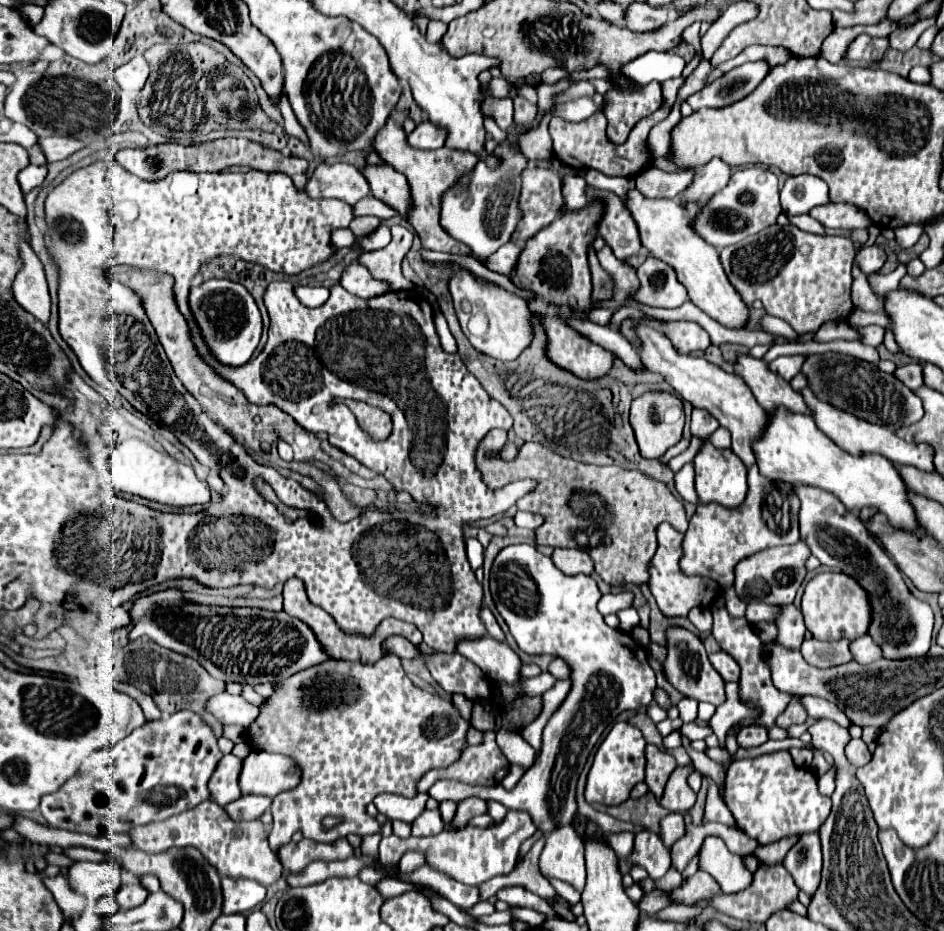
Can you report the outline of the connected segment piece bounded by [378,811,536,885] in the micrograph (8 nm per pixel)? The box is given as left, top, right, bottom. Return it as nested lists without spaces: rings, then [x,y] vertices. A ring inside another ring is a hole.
[[[508,811],[502,823],[494,823],[486,829],[462,827],[462,829],[444,829],[432,837],[408,837],[400,839],[396,835],[382,837],[380,841],[380,863],[396,865],[406,851],[422,851],[428,857],[428,865],[452,875],[466,885],[482,885],[496,875],[508,875],[516,865],[520,845],[536,833],[534,821],[524,811]]]

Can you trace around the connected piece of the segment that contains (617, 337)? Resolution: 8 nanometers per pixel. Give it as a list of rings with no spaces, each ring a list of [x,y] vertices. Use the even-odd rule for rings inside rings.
[[[572,319],[570,325],[572,325],[576,331],[580,331],[582,335],[586,335],[588,339],[592,339],[594,343],[598,343],[598,345],[602,345],[604,349],[612,351],[612,353],[614,353],[618,359],[622,359],[630,369],[642,371],[642,361],[640,361],[638,353],[636,353],[636,351],[632,349],[632,345],[630,345],[620,333],[616,333],[614,329],[596,325],[596,323],[592,323],[592,321],[576,321],[576,319]]]

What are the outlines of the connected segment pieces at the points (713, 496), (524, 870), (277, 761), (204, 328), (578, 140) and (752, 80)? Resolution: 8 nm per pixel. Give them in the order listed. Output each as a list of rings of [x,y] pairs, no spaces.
[[[704,443],[694,457],[694,469],[696,469],[696,491],[700,497],[700,503],[718,503],[722,507],[734,509],[738,507],[746,497],[746,465],[740,461],[740,457],[730,449],[716,449],[712,443]]]
[[[540,837],[540,839],[532,845],[532,849],[530,849],[528,855],[524,857],[524,861],[520,861],[520,863],[514,867],[514,871],[510,873],[512,885],[522,885],[522,887],[526,887],[528,891],[532,891],[532,893],[536,893],[536,895],[540,895],[540,897],[544,897],[544,899],[556,897],[556,899],[560,901],[560,905],[568,909],[568,903],[554,891],[554,887],[546,881],[546,877],[542,877],[542,873],[540,873],[540,869],[538,869],[538,857],[540,857],[540,853],[542,853],[542,849],[544,849],[545,841],[545,837]]]
[[[252,751],[242,765],[240,789],[242,793],[276,797],[300,783],[300,769],[292,757],[280,753]]]
[[[230,279],[204,281],[202,285],[190,289],[188,305],[202,333],[204,343],[208,345],[212,357],[218,363],[228,365],[228,367],[240,367],[252,357],[260,341],[262,317],[252,295],[240,283],[234,283]]]
[[[662,105],[656,113],[652,113],[648,119],[640,121],[634,129],[632,129],[632,139],[628,139],[626,143],[622,145],[616,145],[612,143],[608,137],[606,137],[606,129],[604,129],[604,113],[602,111],[596,111],[592,117],[588,117],[586,121],[582,123],[568,123],[564,119],[558,119],[558,117],[552,117],[550,119],[550,137],[554,141],[554,155],[568,167],[572,169],[596,169],[604,175],[622,175],[622,177],[634,177],[638,173],[644,171],[646,165],[652,163],[652,155],[650,155],[650,149],[648,149],[648,133],[650,129],[664,121],[670,113],[670,107],[668,105]]]
[[[762,61],[758,63],[746,63],[738,69],[732,69],[722,79],[714,81],[712,85],[704,87],[702,91],[688,97],[688,105],[698,111],[702,107],[726,107],[732,105],[746,95],[750,95],[762,79],[768,75],[770,67]]]

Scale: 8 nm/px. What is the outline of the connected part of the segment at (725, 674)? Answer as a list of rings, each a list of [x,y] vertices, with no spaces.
[[[718,651],[710,655],[710,663],[722,675],[724,681],[738,681],[740,679],[740,665],[730,657],[726,651]]]

